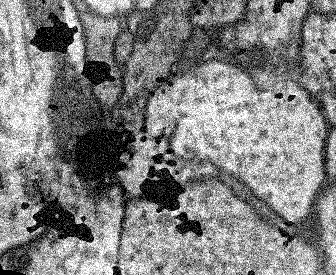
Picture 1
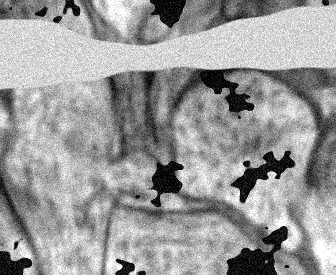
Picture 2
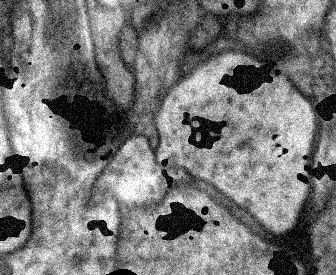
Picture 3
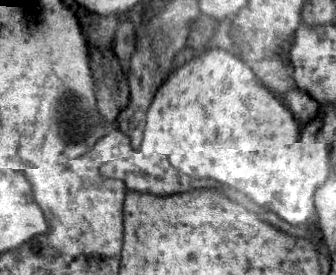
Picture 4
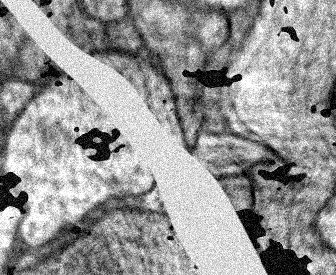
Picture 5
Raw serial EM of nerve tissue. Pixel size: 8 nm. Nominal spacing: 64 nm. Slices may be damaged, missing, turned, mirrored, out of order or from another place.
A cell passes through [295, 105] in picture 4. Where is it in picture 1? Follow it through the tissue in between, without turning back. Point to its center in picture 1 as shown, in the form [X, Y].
[335, 114]

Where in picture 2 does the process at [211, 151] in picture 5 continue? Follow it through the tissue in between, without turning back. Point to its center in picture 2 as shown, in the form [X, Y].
[136, 185]

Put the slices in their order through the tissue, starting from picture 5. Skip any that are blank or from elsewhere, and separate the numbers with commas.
5, 2, 4, 1, 3

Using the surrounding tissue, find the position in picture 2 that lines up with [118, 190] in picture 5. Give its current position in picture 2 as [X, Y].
[215, 196]

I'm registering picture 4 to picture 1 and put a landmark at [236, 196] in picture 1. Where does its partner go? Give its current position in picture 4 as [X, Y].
[235, 202]

